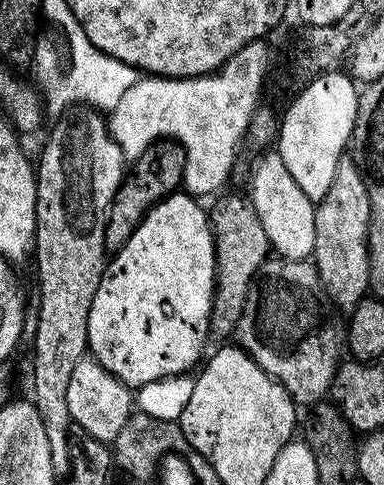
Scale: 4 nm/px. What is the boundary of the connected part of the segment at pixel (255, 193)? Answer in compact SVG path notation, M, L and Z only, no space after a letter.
M266 151L254 169L254 178L250 181L248 196L254 202L256 215L264 225L264 235L268 235L270 248L279 258L288 261L304 261L313 254L316 243L315 202L300 191L296 179L288 175L284 159L276 151Z

